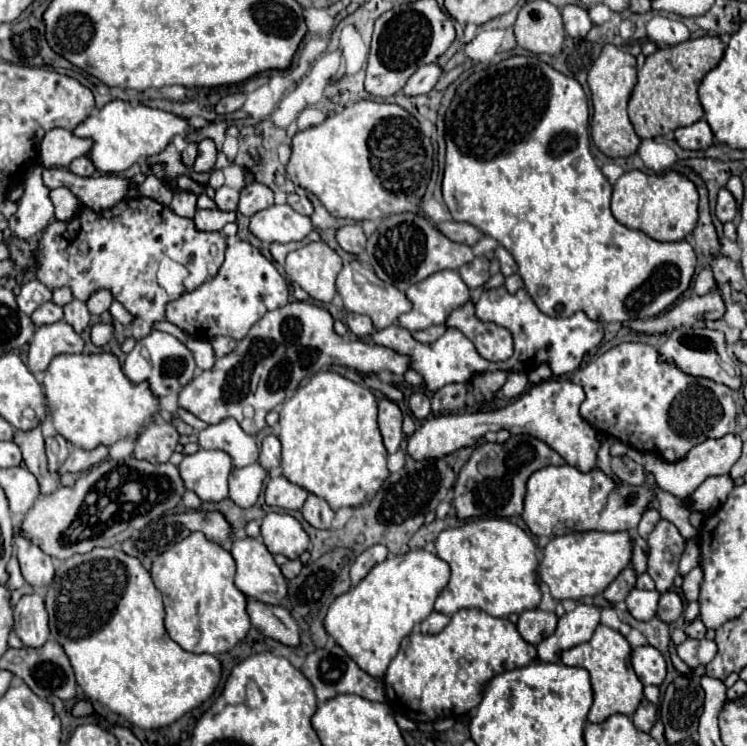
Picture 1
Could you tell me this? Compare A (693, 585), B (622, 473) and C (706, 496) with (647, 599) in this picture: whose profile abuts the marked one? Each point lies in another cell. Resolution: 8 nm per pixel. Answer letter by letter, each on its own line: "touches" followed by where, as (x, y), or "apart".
A: apart
B: apart
C: apart

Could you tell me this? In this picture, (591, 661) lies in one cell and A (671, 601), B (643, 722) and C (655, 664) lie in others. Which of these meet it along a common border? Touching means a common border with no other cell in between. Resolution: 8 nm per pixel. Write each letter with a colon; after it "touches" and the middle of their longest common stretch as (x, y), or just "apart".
A: apart
B: touches (637, 707)
C: touches (634, 669)

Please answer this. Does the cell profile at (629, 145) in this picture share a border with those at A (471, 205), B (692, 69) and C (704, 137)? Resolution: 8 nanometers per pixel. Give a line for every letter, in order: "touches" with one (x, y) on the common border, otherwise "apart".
A: touches (589, 130)
B: touches (627, 109)
C: apart

